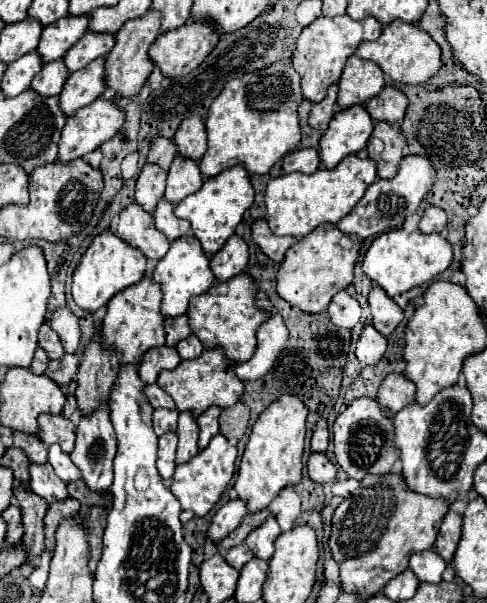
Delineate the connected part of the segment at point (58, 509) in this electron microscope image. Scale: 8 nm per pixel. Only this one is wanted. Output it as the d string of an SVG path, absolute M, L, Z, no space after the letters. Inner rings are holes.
M67 497L63 501L55 501L49 505L47 515L45 515L45 547L53 549L55 547L55 531L61 519L67 517L75 517L81 509L81 503L77 503L77 499Z

